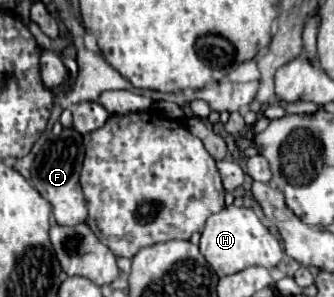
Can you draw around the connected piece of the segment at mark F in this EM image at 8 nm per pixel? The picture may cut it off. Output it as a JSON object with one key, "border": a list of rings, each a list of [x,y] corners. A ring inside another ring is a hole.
{"border":[[[64,129],[56,139],[48,141],[34,159],[32,183],[38,189],[38,193],[46,201],[50,201],[52,213],[54,213],[54,219],[58,225],[72,227],[72,225],[84,223],[84,219],[88,215],[84,197],[82,197],[82,189],[78,185],[82,159],[84,159],[84,145],[82,145],[82,135],[76,133],[76,129]]]}

